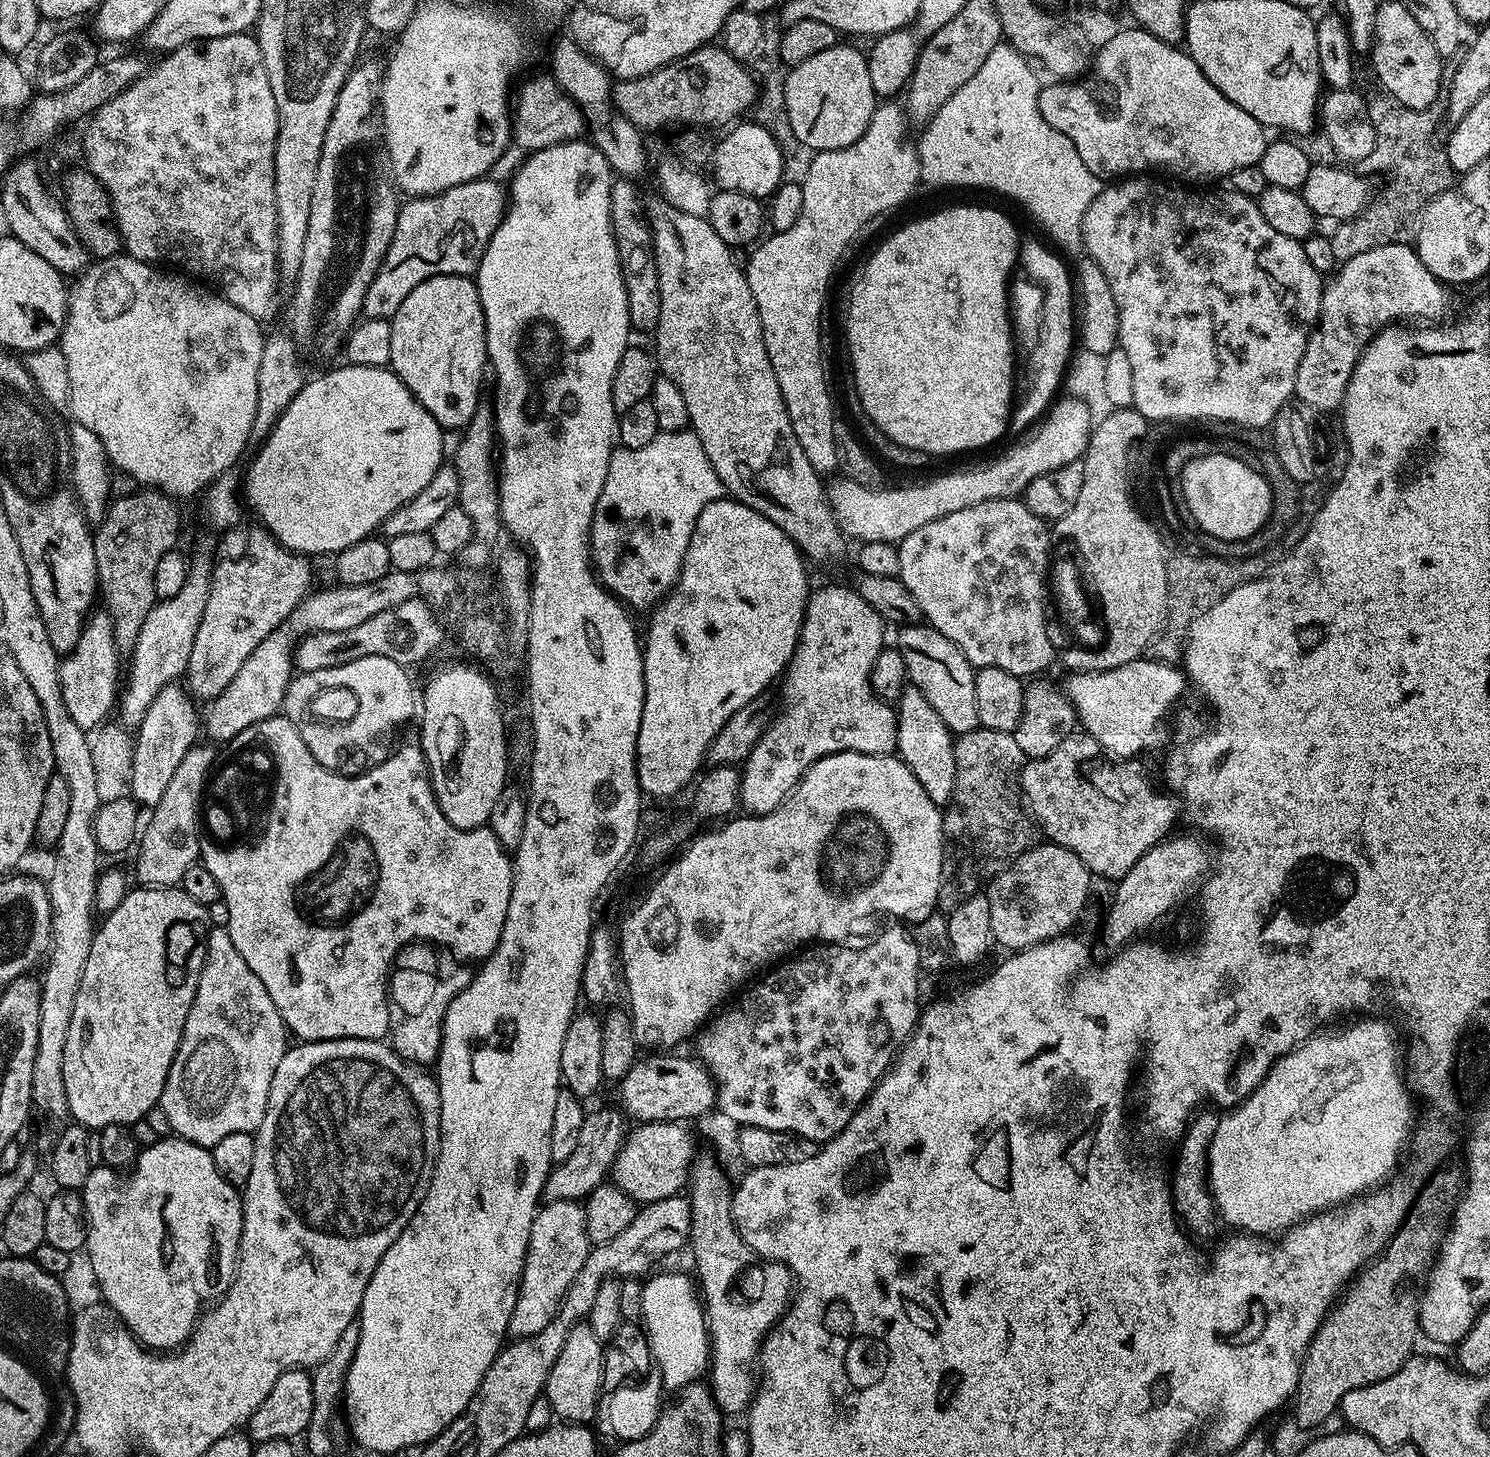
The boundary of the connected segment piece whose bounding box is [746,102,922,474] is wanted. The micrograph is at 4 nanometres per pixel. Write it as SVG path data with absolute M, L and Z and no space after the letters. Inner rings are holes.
M896 102L877 103L870 126L862 138L858 138L858 142L838 150L818 152L811 157L813 160L809 162L800 184L802 214L798 214L798 222L794 222L790 230L772 232L769 240L761 239L751 249L752 257L746 263L750 294L754 294L758 318L762 322L766 354L770 354L786 410L794 426L794 434L798 434L798 446L802 446L802 454L810 458L810 466L814 466L814 470L821 474L834 471L836 463L842 459L836 446L838 417L832 413L832 396L828 393L828 380L824 377L824 356L820 353L820 315L824 312L824 299L828 296L832 271L835 270L840 255L847 250L848 243L859 234L860 227L867 220L906 203L908 195L915 190L916 183L920 184L922 180L917 145L913 141L904 140L910 133L910 128L903 107L894 103Z

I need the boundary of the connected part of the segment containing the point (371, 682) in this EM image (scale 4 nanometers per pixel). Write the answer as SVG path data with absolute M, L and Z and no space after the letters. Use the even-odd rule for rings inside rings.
M358 658L352 662L346 662L337 668L330 670L318 670L317 672L302 672L293 675L288 689L284 695L283 715L294 722L294 726L300 729L302 738L306 746L310 746L310 754L318 758L322 766L326 766L332 772L344 776L344 768L354 768L346 770L346 776L359 776L361 772L367 772L374 764L380 763L380 759L372 758L370 750L373 750L373 740L377 736L382 736L383 726L386 722L397 720L400 724L407 723L416 712L414 710L414 686L405 665L393 662L390 658ZM330 688L348 688L356 694L358 698L358 710L352 720L335 725L321 722L311 722L304 724L304 716L309 711L312 699ZM336 732L340 736L345 736L348 740L336 740Z

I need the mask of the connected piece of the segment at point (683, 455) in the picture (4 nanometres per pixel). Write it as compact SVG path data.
M685 430L682 432L660 432L654 442L649 442L647 446L642 446L639 450L630 450L629 448L617 447L613 451L608 469L606 470L606 482L602 482L602 494L598 494L598 506L594 510L592 519L592 538L590 541L590 560L594 565L594 571L601 584L623 602L629 609L648 608L660 603L669 592L672 591L676 579L680 577L680 567L686 558L686 550L690 546L690 538L694 534L694 526L698 522L698 514L710 502L725 499L724 484L714 474L714 466L710 466L710 458L706 458L706 450L702 450L702 442L698 442L695 432Z

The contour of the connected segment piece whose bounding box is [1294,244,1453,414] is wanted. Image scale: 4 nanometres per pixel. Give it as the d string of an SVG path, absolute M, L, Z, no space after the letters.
M1388 244L1367 250L1364 254L1357 254L1354 258L1343 261L1332 278L1332 281L1330 279L1327 281L1320 303L1320 316L1306 342L1302 362L1298 362L1294 393L1295 399L1303 407L1311 408L1317 414L1332 411L1335 413L1343 405L1350 374L1364 347L1375 338L1381 328L1387 328L1400 321L1444 322L1453 315L1452 296L1448 293L1451 292L1449 285L1436 278L1422 264L1422 259L1412 244Z

